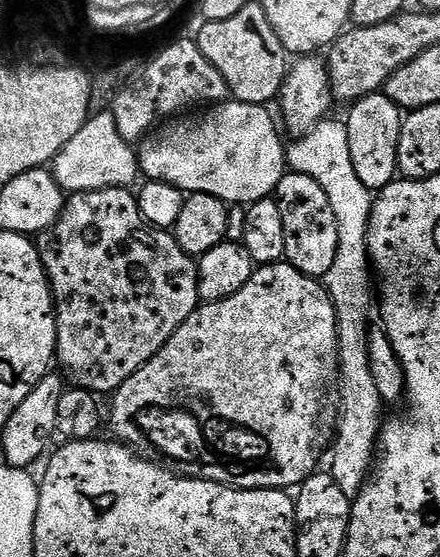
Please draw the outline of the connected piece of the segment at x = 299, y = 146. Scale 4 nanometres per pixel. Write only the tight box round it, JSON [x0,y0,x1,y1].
[286,119,382,498]

